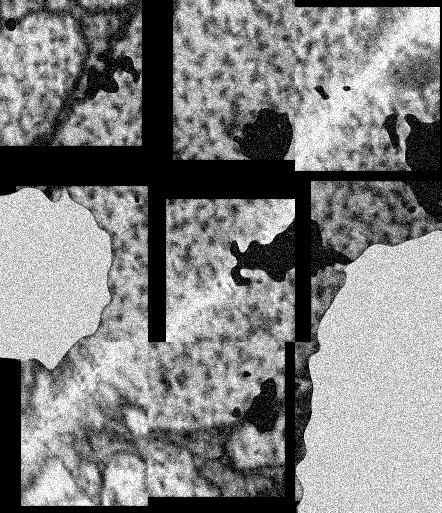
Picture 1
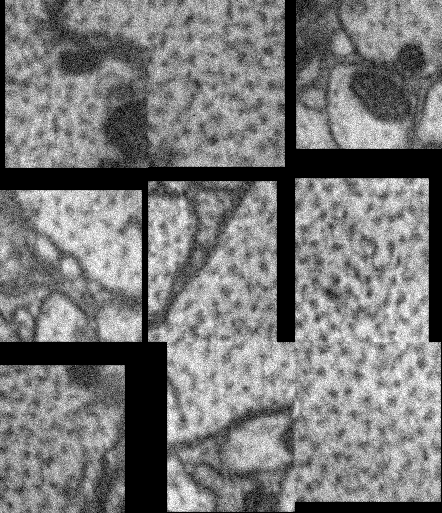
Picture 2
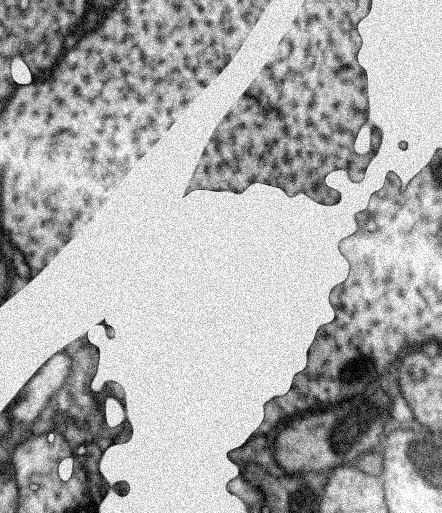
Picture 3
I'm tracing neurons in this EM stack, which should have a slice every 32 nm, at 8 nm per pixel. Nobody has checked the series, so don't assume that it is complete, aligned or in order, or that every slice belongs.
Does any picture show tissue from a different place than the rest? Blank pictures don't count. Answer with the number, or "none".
none

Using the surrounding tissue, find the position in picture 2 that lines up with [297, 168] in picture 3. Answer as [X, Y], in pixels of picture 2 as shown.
[403, 348]

